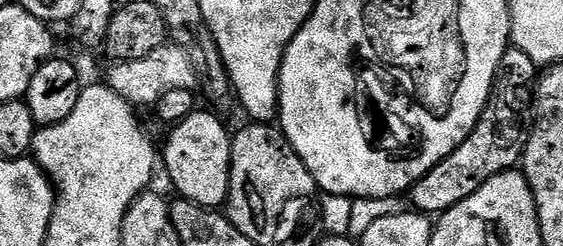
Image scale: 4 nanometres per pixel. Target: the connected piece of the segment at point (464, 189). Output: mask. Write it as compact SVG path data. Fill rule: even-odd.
M509 47L502 55L492 95L475 129L450 156L412 185L410 205L415 212L439 215L450 211L450 207L462 203L462 199L470 199L470 195L474 195L482 183L494 179L494 175L515 170L521 164L524 148L528 146L528 134L534 124L534 86L537 81L538 67L530 55Z

